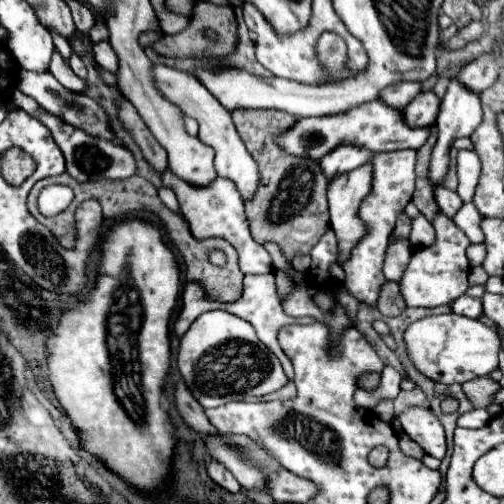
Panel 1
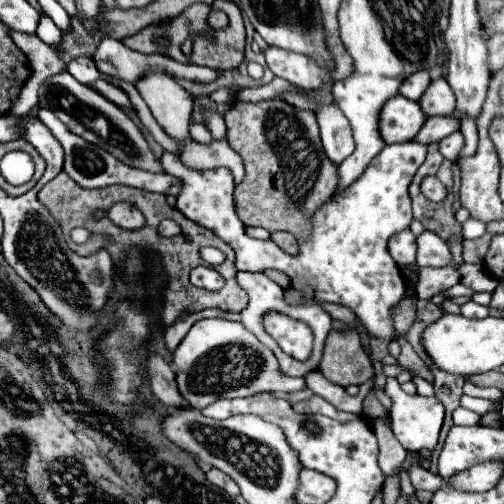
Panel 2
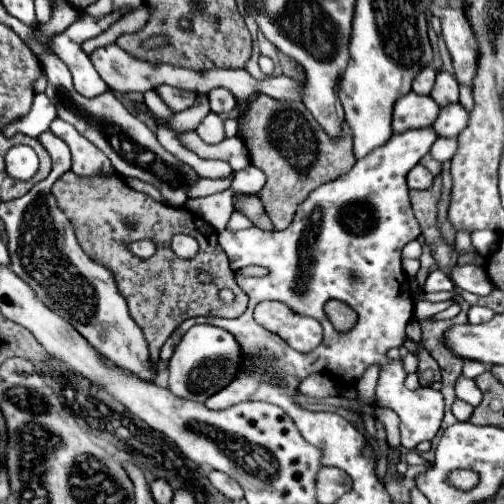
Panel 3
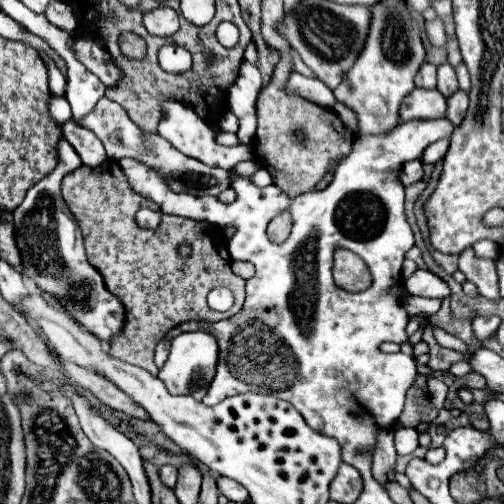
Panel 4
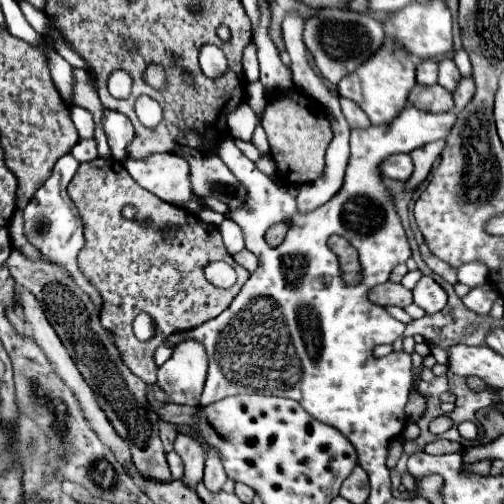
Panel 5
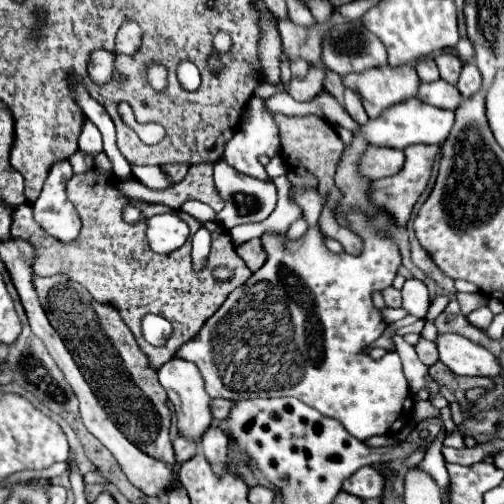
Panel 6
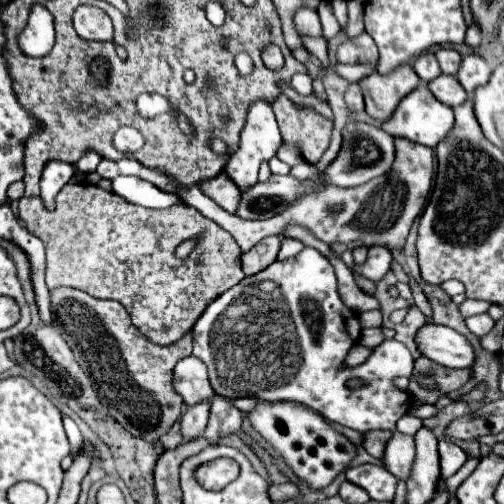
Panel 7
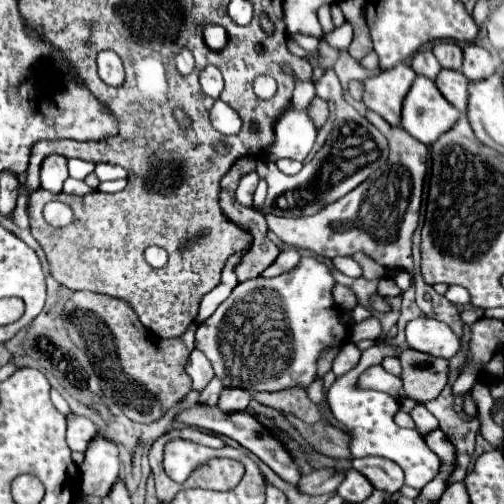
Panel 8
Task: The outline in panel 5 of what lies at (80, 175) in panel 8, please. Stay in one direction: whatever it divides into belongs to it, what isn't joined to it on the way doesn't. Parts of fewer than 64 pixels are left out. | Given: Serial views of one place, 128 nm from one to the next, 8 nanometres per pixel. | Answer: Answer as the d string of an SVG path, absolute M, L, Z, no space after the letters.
M74 106L72 110L72 122L80 134L80 138L84 140L92 140L94 138L94 120L92 120L92 114L80 106Z

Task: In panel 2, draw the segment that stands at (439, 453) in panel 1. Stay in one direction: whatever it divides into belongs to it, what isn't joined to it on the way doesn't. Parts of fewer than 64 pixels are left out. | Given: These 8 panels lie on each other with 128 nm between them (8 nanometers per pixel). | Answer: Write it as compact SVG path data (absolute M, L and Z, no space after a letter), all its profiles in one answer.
M386 378L386 396L392 400L392 416L394 416L394 436L406 450L434 450L438 444L442 420L444 420L444 404L436 396L420 396L420 394L406 394L396 378Z

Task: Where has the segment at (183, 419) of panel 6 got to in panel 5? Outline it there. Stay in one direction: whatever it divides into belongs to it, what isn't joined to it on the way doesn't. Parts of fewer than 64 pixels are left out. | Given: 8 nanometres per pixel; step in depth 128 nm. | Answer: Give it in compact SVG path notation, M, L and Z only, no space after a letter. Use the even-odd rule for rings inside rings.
M186 340L176 346L176 352L158 368L158 384L176 404L198 406L206 380L206 352L194 342ZM180 432L174 440L174 450L180 454L184 468L186 468L184 482L190 488L194 488L202 480L204 456L206 456L204 444L198 440L198 436L194 432Z

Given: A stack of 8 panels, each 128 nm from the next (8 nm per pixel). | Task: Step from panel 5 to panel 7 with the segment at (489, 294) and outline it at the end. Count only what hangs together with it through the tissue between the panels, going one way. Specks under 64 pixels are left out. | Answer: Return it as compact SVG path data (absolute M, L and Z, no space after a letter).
M478 314L478 316L466 318L466 326L470 328L472 334L476 334L476 336L482 338L484 334L488 334L494 328L494 320L488 314Z

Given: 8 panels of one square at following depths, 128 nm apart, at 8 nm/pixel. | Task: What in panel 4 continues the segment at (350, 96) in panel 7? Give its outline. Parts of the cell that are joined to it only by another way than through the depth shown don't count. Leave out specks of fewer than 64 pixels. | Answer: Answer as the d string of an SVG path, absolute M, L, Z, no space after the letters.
M336 102L334 110L336 110L336 114L340 116L340 120L344 122L346 128L352 128L352 132L358 132L358 120L356 120L356 114L354 114L350 108L346 108L346 104Z

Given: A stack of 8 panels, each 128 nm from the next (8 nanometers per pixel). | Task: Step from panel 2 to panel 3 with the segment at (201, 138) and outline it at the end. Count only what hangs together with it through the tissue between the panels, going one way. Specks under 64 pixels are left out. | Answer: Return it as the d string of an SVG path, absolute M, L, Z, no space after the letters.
M210 112L202 122L200 126L196 128L196 134L206 142L206 144L220 144L226 136L224 136L224 120Z

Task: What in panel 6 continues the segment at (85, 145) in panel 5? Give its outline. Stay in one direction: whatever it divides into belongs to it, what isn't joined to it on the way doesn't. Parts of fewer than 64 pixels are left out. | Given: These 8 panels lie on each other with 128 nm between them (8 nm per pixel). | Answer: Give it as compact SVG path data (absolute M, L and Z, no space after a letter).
M78 150L76 154L70 156L70 164L74 168L74 174L84 174L84 172L88 172L88 170L94 168L94 158L92 156L86 156L84 152Z

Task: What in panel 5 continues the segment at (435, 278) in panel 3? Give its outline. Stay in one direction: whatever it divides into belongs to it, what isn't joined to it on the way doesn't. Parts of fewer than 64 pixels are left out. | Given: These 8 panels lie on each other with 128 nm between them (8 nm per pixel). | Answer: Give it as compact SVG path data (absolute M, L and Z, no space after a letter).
M422 276L412 294L414 294L414 304L418 304L428 316L440 312L448 300L446 292L428 276Z

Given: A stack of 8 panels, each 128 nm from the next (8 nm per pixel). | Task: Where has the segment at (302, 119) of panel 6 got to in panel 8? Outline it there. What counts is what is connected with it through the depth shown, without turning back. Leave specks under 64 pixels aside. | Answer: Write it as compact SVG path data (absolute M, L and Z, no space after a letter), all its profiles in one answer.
M314 98L308 112L310 112L316 128L320 128L326 122L326 118L328 118L328 104L322 98Z

